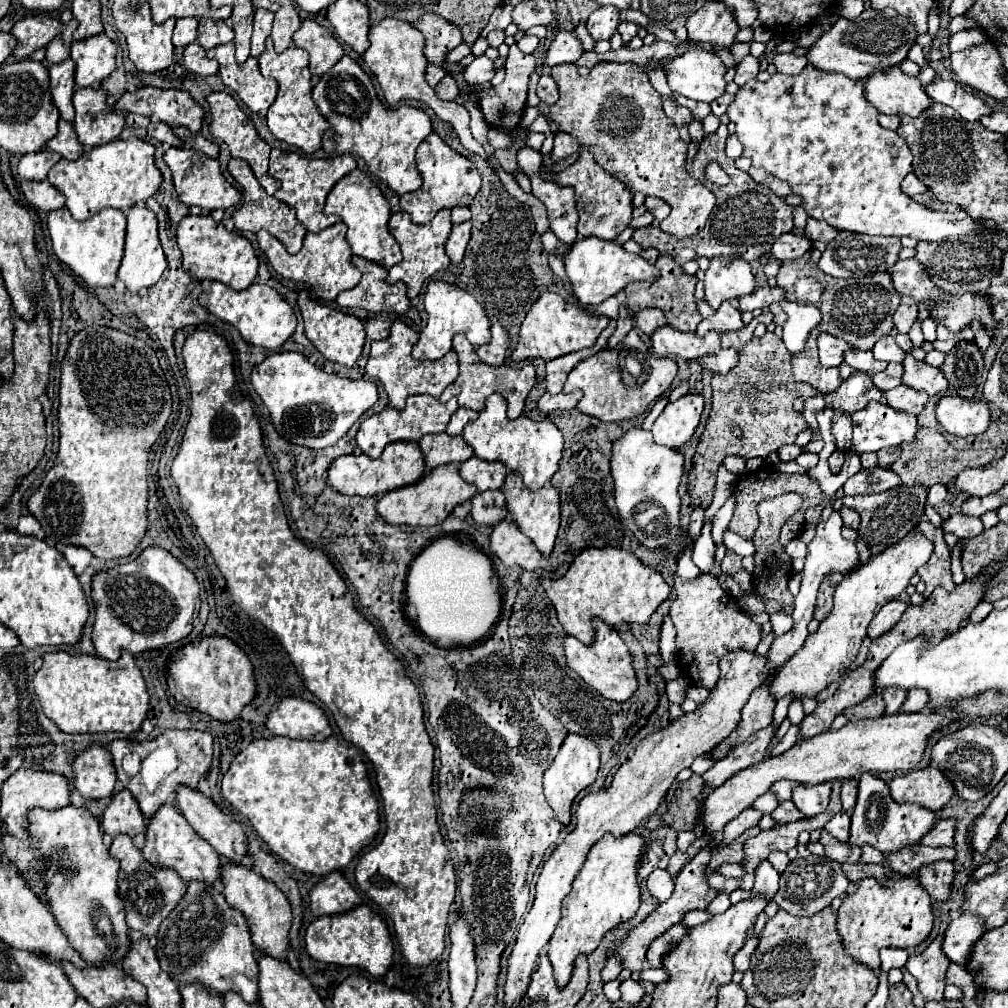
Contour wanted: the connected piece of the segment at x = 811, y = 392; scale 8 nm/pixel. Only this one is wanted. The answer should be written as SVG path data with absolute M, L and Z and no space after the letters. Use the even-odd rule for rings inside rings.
M767 332L761 338L751 338L739 352L739 362L735 368L731 368L727 374L713 376L713 410L693 456L693 470L689 472L687 482L693 504L701 508L711 504L717 468L727 454L765 458L767 454L779 450L779 446L795 442L795 436L809 428L805 416L795 412L795 400L809 400L819 394L821 392L815 386L797 382L793 378L789 366L789 350L781 338L777 338L773 332ZM733 426L741 428L741 438L733 434Z

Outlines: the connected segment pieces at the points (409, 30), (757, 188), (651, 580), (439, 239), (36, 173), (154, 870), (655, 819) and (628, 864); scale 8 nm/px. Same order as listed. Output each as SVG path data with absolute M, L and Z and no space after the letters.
M383 18L379 24L371 26L369 42L371 42L371 46L369 46L369 50L361 58L369 66L369 70L377 76L377 80L379 80L379 84L383 88L387 104L397 104L399 100L407 100L407 98L425 102L427 106L431 106L437 112L437 118L441 118L443 122L449 122L455 128L455 132L459 134L461 144L467 150L471 150L475 154L481 154L487 160L485 150L471 136L471 130L469 130L471 116L469 116L467 108L461 106L461 104L455 104L455 102L439 100L435 96L433 88L425 82L423 72L425 72L425 66L427 66L427 58L423 56L423 46L425 46L423 34L417 28L413 28L411 24L407 24L407 22L401 22L401 20L395 20L395 18Z
M721 124L715 134L705 136L701 140L699 152L697 152L697 156L693 160L691 170L689 170L689 174L695 180L703 182L703 170L705 170L705 166L711 160L715 160L731 176L729 186L709 186L709 182L705 182L705 186L717 198L717 204L715 204L715 208L713 208L713 212L711 212L705 228L699 234L693 234L689 238L677 238L673 234L665 234L657 226L637 228L635 234L633 234L633 240L637 244L641 244L641 248L657 248L661 254L669 254L677 264L685 264L685 262L695 260L699 256L705 256L705 258L713 258L713 256L729 258L733 254L739 254L747 262L753 262L753 260L759 260L763 254L767 254L771 250L773 242L781 234L791 232L791 228L793 228L793 216L791 216L793 208L789 204L785 204L783 198L779 198L777 194L773 194L767 186L761 186L761 184L753 182L747 172L741 172L741 170L733 168L733 160L729 160L727 154L725 154L727 134L729 134L727 126Z
M593 546L587 550L583 548L577 554L565 576L559 580L541 578L541 586L545 588L565 632L581 642L593 640L591 616L599 616L609 626L619 626L621 622L645 624L671 592L663 576L651 566L645 566L633 552Z
M439 210L435 214L435 218L429 224L423 224L423 226L413 224L407 212L393 214L389 218L389 230L401 246L403 260L399 264L395 264L393 268L389 268L389 276L387 276L385 282L387 284L395 284L399 280L405 282L407 284L407 296L415 298L421 292L421 288L423 288L423 284L429 276L433 276L437 270L445 270L449 266L449 256L445 254L445 242L451 234L451 226L453 226L453 222L451 222L449 210Z
M49 150L43 152L35 152L35 154L25 154L19 160L17 172L21 176L21 180L33 180L33 182L41 182L47 178L47 172L51 170L53 164L57 164L61 156Z
M119 834L113 838L111 854L119 860L119 898L125 908L127 926L131 930L139 930L143 936L155 936L159 930L159 924L169 916L169 912L177 906L181 900L181 890L185 890L185 884L181 876L167 866L153 866L145 862L141 850L133 844L133 840L127 834Z
M695 774L687 782L679 784L667 812L663 816L651 816L637 828L637 832L651 834L657 826L661 826L661 822L669 824L673 830L693 830L697 822L697 794L701 794L701 778Z
M629 832L619 838L613 838L613 834L605 834L591 848L587 862L583 864L579 876L573 882L571 894L563 902L563 918L549 940L547 954L553 964L559 988L563 988L569 982L575 958L579 954L591 954L599 946L599 940L607 930L635 916L641 904L637 866L643 858L645 844L647 840L641 834Z

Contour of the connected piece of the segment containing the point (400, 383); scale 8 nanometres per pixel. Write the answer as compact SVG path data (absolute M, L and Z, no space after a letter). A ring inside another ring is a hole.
M395 320L395 324L391 326L389 338L371 342L371 354L369 354L369 360L365 366L365 374L371 378L377 378L383 384L383 388L389 396L389 404L397 410L405 408L405 400L411 394L431 394L431 396L439 398L439 394L459 374L459 362L457 362L457 354L453 350L447 352L439 360L413 360L411 348L415 342L417 342L417 332L411 330L409 326L405 326L401 320Z

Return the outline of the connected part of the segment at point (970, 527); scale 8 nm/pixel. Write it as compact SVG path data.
M955 514L955 516L949 516L947 520L943 520L941 530L947 534L955 534L959 538L969 538L969 536L981 534L983 524L979 518L965 518L963 514Z

